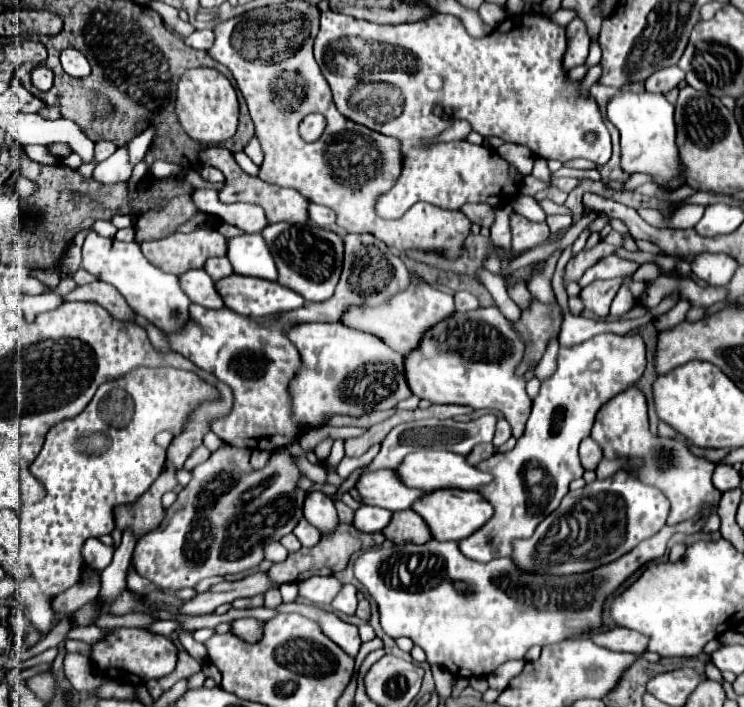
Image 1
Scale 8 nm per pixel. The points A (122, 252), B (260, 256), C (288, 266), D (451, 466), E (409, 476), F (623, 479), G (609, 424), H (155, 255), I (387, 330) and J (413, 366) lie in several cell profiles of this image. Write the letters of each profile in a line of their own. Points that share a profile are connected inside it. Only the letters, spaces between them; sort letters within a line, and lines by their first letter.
A
B
C
D E
F
G
H
I
J

